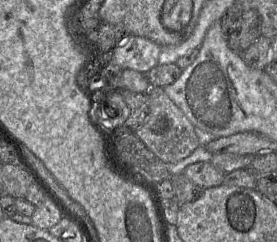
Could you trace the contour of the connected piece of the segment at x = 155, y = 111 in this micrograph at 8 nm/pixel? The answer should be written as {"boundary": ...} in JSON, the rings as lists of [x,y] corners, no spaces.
{"boundary":[[[151,86],[146,94],[149,113],[144,123],[134,131],[136,137],[164,163],[176,163],[188,157],[198,146],[194,126],[168,97],[163,87]]]}

